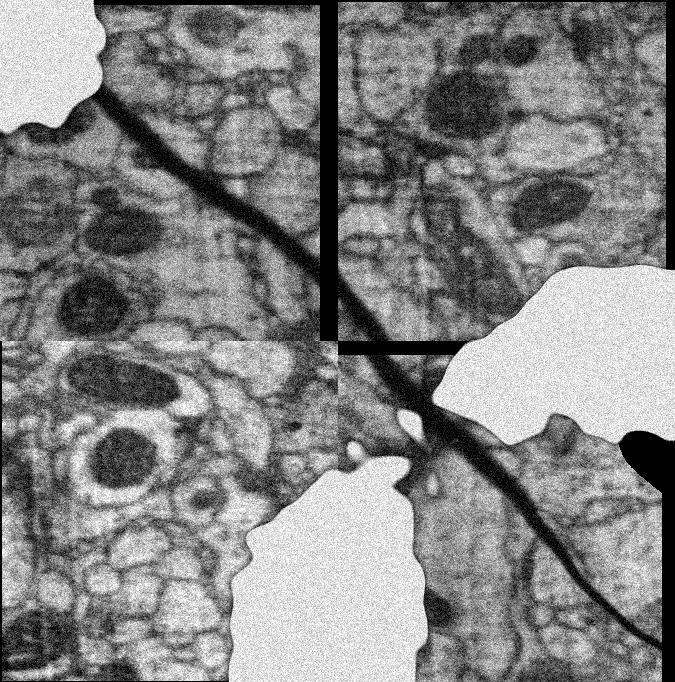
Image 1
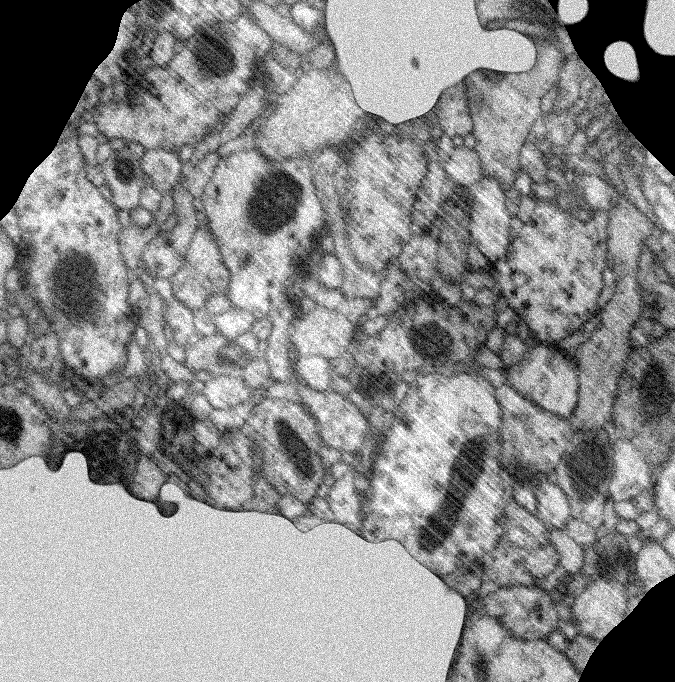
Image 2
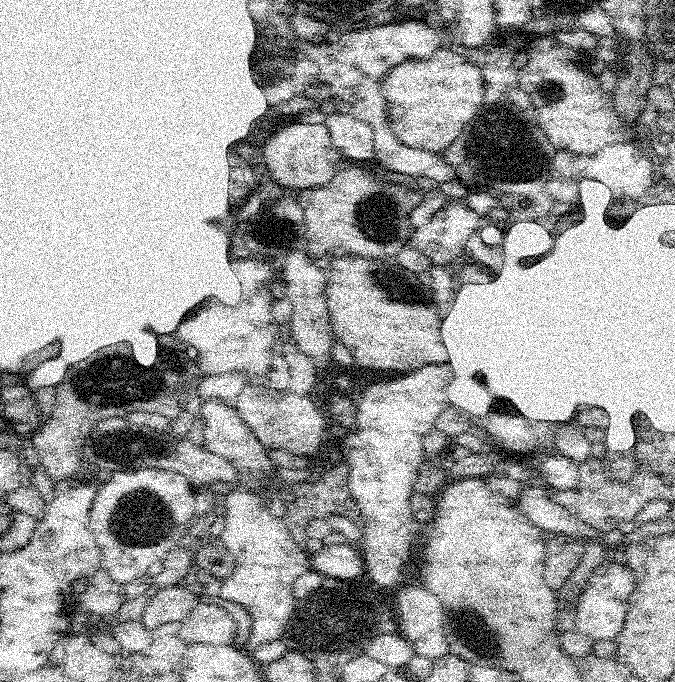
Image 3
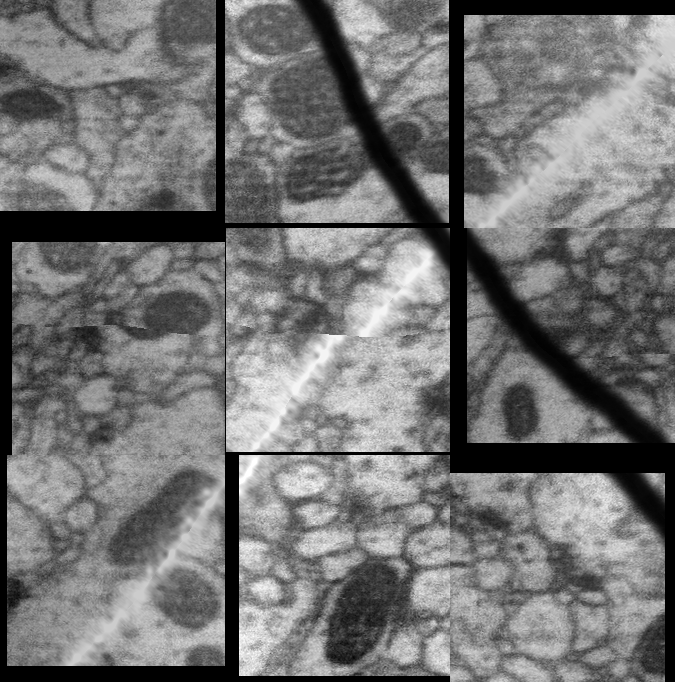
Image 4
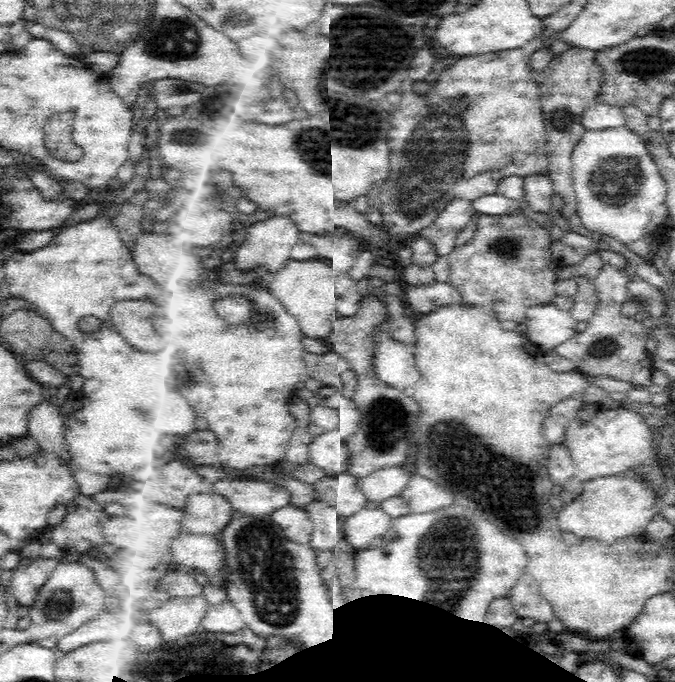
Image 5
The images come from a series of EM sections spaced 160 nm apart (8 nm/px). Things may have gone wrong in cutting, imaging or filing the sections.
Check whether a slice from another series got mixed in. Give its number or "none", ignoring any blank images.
2

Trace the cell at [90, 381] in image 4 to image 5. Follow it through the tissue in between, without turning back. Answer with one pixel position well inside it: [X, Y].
[549, 327]

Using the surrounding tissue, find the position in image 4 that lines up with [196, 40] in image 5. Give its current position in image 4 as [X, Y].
[438, 66]

